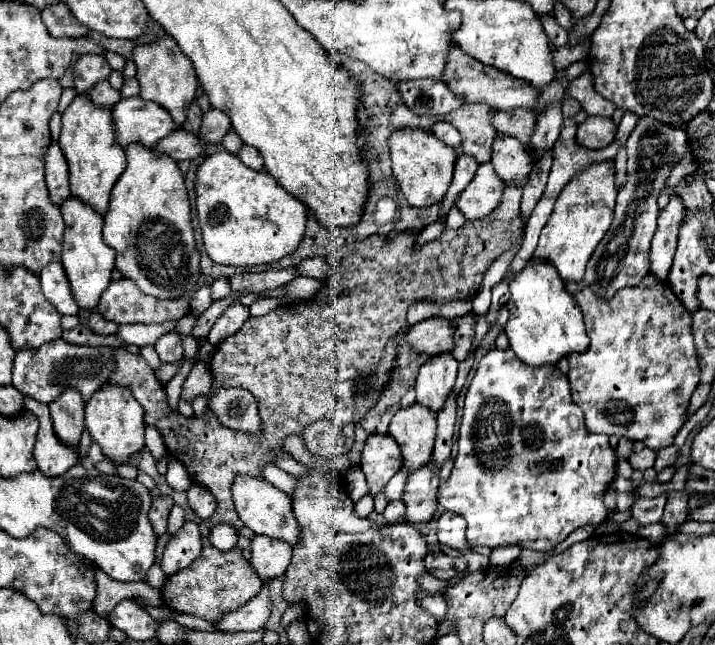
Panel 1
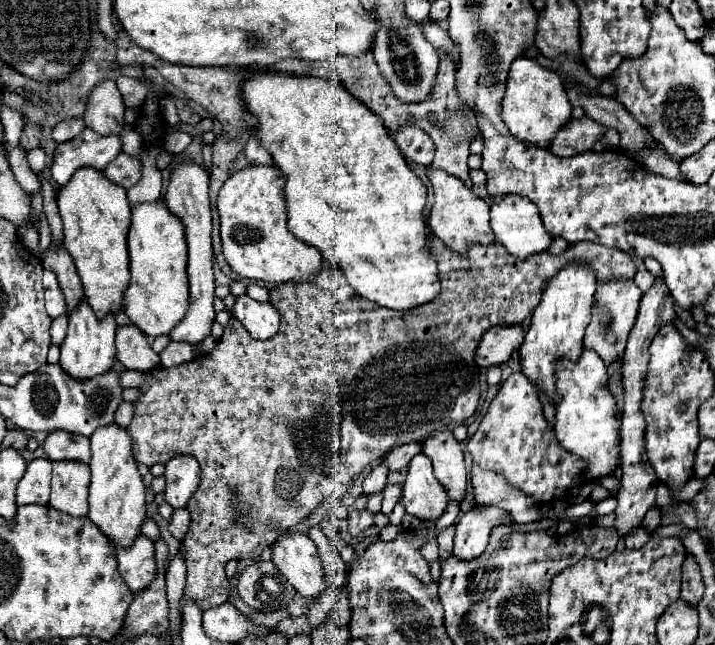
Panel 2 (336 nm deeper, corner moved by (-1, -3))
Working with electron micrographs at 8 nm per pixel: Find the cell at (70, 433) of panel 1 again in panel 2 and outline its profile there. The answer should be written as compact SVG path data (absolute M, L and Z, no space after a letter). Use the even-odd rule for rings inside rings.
M54 461L50 507L72 515L86 517L88 513L90 469L78 461Z

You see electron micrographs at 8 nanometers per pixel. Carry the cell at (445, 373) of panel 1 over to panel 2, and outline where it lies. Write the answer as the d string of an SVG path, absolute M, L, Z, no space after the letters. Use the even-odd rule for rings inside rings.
M438 431L422 443L422 453L430 457L434 465L434 475L446 489L448 499L462 503L466 497L466 467L460 443L454 439L452 431Z

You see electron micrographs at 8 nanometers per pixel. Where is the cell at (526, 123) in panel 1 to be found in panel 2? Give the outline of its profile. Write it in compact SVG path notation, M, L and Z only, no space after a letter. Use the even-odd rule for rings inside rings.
M590 117L572 119L556 133L550 151L558 157L574 157L578 153L586 153L594 147L596 141L602 139L606 131L608 127L592 121Z

